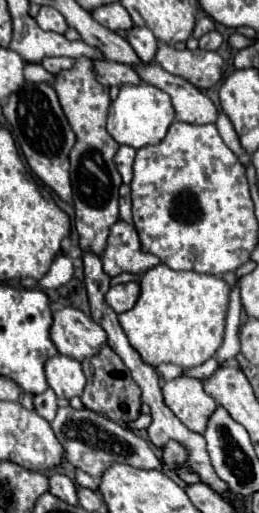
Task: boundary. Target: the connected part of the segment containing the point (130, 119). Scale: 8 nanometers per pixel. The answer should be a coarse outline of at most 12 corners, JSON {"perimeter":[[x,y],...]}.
{"perimeter":[[125,84],[107,132],[119,144],[159,144],[175,120],[169,94]]}

